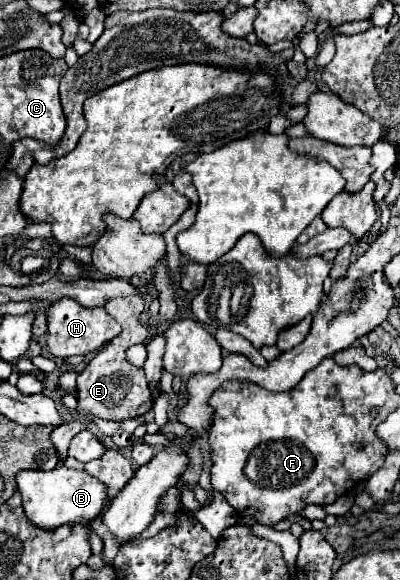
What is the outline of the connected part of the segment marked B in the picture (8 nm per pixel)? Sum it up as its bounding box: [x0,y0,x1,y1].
[16,464,108,530]

